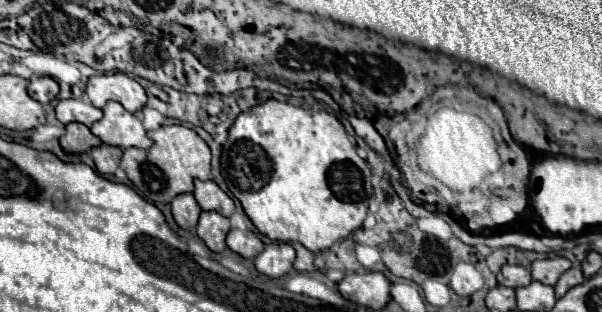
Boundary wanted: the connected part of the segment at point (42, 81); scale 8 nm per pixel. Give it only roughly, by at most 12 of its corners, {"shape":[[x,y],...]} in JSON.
{"shape":[[33,76],[27,92],[37,102],[57,98],[59,84],[49,76]]}

